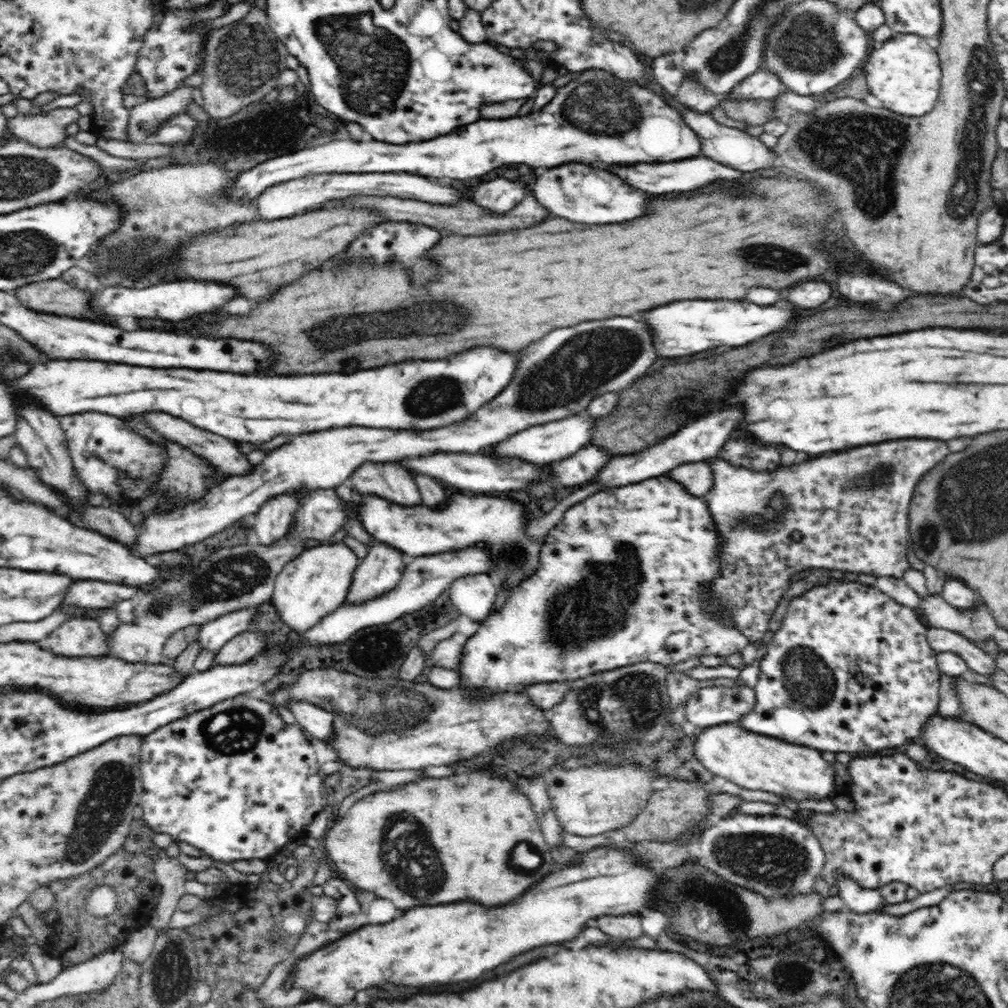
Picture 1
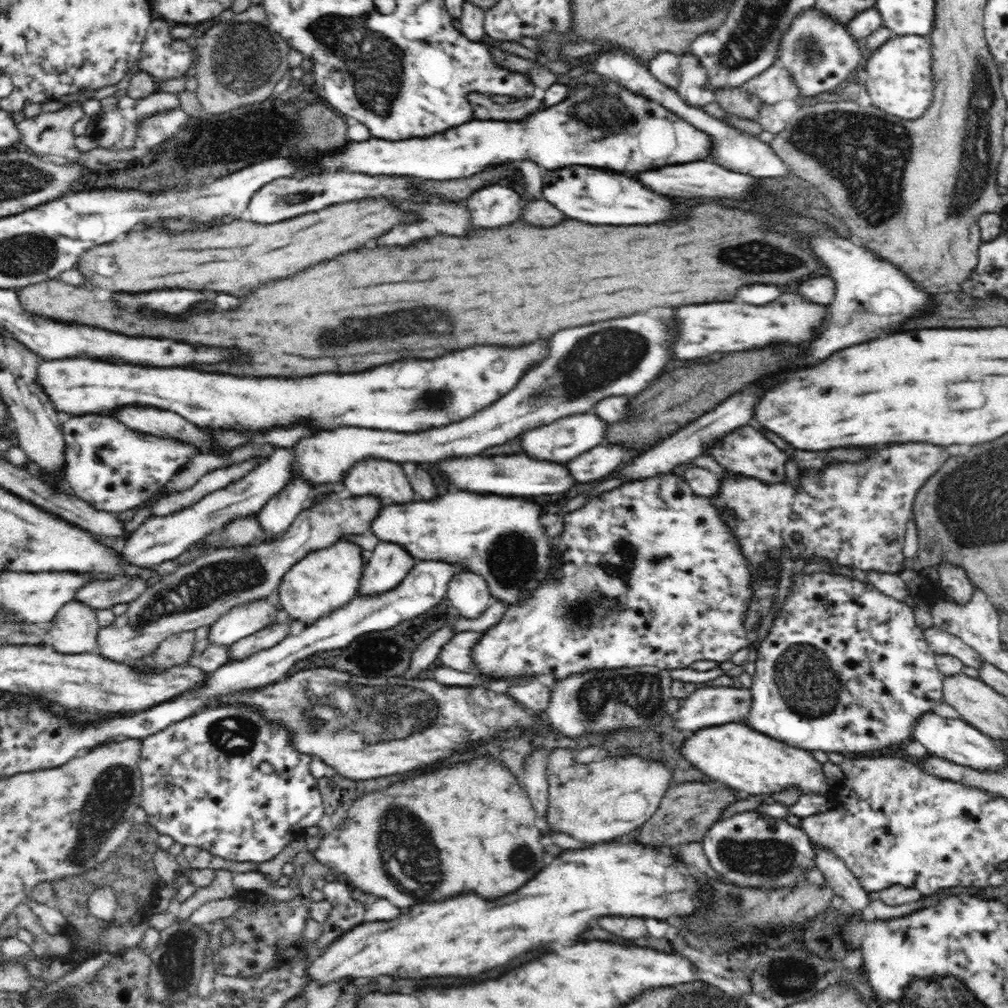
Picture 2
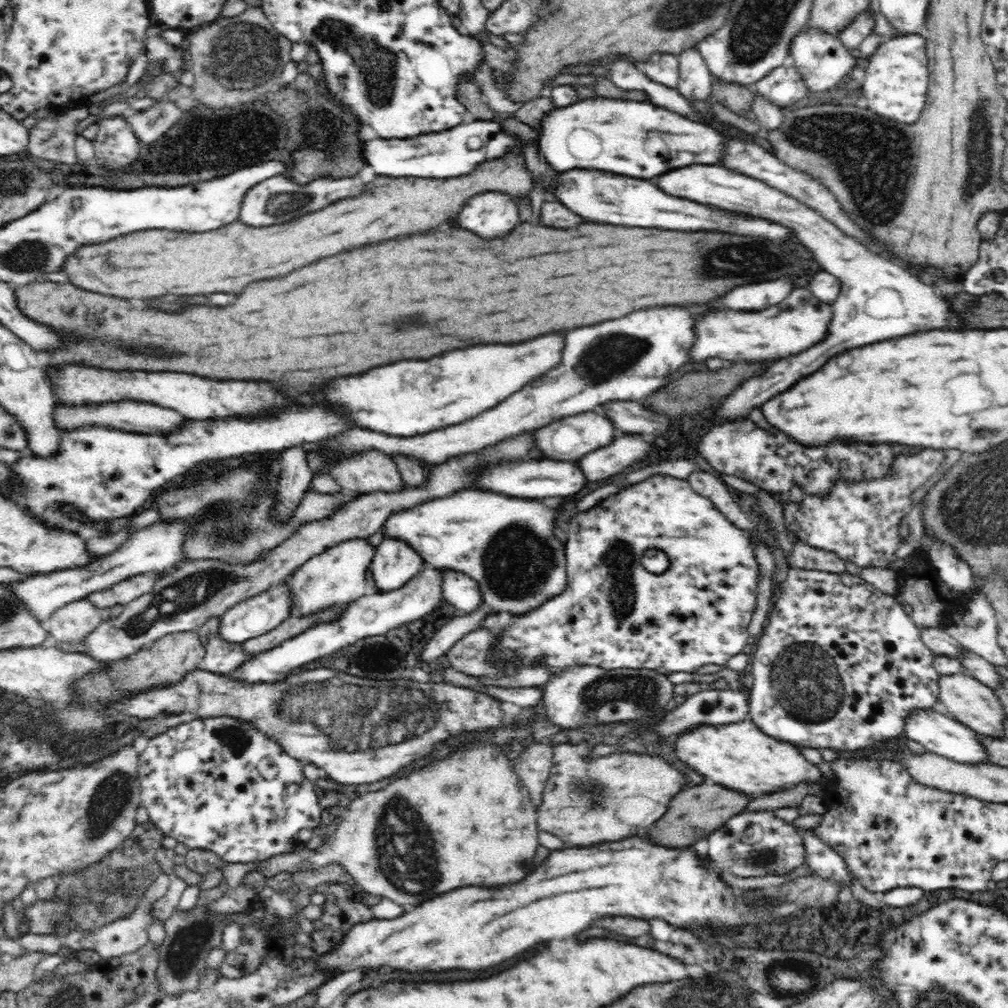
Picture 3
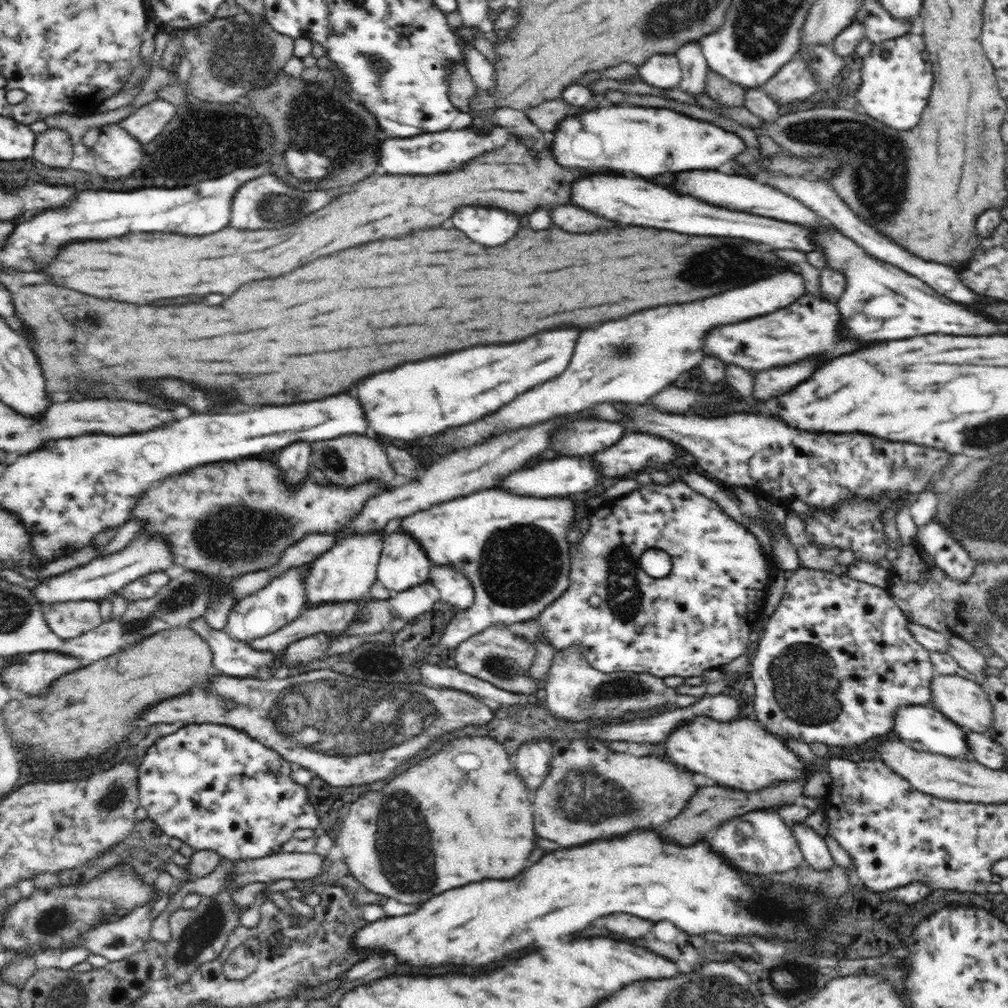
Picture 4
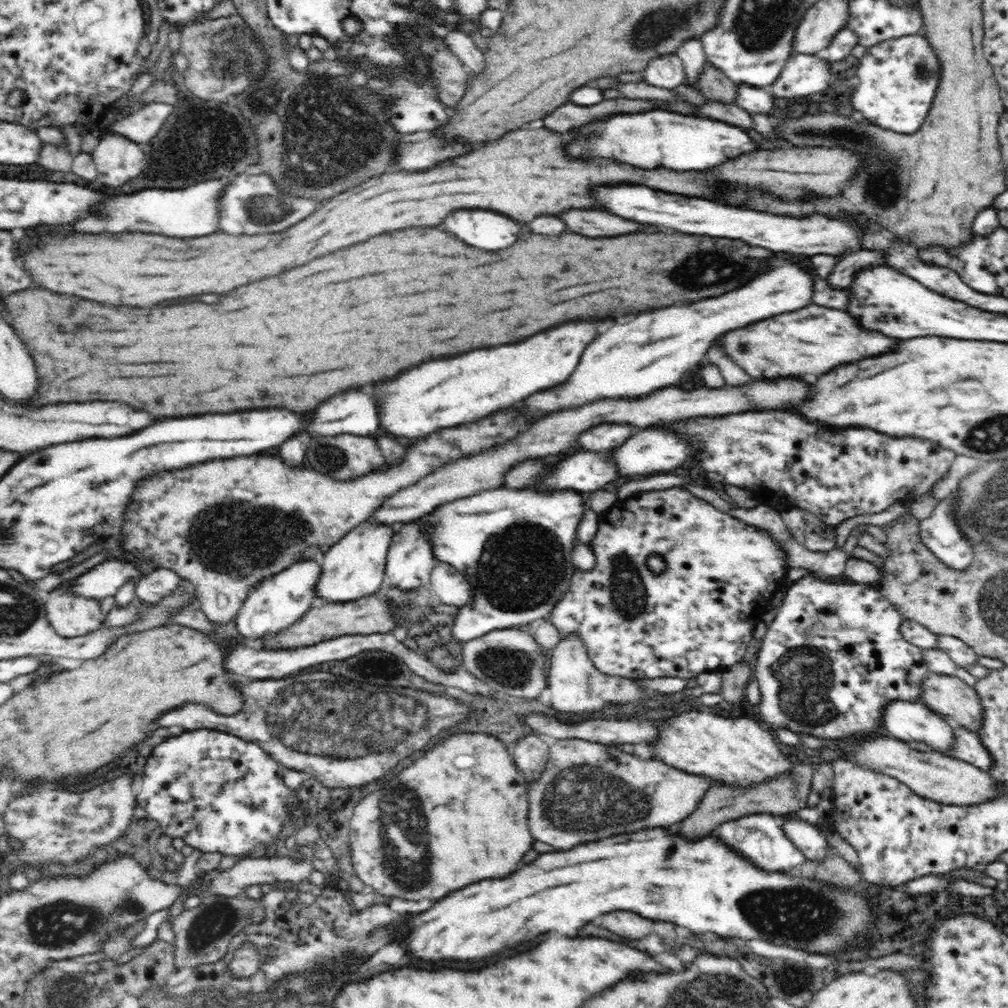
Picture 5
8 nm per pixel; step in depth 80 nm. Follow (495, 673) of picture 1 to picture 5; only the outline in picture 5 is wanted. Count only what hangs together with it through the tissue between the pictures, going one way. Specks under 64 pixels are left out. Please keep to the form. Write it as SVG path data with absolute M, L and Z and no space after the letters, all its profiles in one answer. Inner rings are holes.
M674 486L666 490L650 490L635 493L626 499L618 499L610 506L606 513L602 513L598 520L598 532L589 543L590 549L594 551L596 567L589 572L576 571L570 580L570 589L560 602L553 606L550 612L551 622L559 631L560 638L567 637L569 634L578 635L584 645L594 666L601 672L612 676L625 676L626 678L658 678L671 676L674 678L697 678L704 672L717 672L725 669L737 662L742 661L742 657L748 650L748 644L752 640L752 631L762 620L762 614L769 610L769 601L781 588L780 584L785 585L785 577L789 571L787 556L784 549L776 543L774 537L770 537L766 531L762 531L755 526L746 524L714 508L701 498L696 498L691 492L681 486ZM652 554L658 554L666 561L666 570L660 574L650 572L648 558Z

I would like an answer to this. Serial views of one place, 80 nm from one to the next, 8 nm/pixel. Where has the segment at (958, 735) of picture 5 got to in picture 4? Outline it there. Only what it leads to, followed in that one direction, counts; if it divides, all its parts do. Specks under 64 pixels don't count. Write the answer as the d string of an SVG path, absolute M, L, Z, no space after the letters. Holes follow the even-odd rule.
M965 731L965 739L972 761L979 762L992 770L1003 769L1007 765L1003 748L985 733Z

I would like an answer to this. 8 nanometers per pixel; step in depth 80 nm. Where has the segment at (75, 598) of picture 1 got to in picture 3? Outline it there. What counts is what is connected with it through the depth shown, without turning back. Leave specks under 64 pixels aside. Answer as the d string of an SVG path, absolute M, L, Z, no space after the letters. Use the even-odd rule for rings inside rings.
M145 573L112 586L110 589L90 594L86 600L96 608L112 608L114 605L128 604L144 594L149 594L160 578L156 573Z

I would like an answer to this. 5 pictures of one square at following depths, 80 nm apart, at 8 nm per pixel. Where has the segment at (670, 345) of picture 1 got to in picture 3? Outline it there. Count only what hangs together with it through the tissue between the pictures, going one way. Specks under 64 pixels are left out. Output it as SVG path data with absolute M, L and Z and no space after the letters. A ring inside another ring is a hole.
M806 288L794 290L782 304L760 312L708 312L696 326L696 342L690 360L721 358L732 362L776 362L820 344L832 322L830 304L818 300Z

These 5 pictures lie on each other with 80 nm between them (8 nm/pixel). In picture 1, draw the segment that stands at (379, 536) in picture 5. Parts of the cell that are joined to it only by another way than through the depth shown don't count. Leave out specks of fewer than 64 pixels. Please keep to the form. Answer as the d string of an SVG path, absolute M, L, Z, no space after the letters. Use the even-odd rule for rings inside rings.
M343 542L308 547L276 576L272 605L290 630L298 634L311 630L327 614L344 605L360 562Z

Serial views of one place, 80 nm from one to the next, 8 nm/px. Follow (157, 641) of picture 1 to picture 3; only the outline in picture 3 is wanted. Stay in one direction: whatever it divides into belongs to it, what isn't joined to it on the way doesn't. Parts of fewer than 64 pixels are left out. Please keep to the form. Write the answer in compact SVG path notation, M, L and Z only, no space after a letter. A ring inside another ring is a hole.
M532 432L520 433L504 442L498 442L496 446L488 446L488 450L484 450L482 456L476 452L476 454L456 456L456 458L446 460L444 464L432 466L426 476L426 482L419 487L406 486L391 493L376 491L360 494L356 500L340 506L330 518L302 524L288 540L280 542L280 546L276 546L268 554L262 554L262 559L252 563L230 564L212 559L183 563L178 571L156 581L154 589L149 594L144 594L141 598L125 604L118 616L112 616L109 620L103 621L96 630L86 636L83 649L79 652L106 663L121 661L151 645L151 642L166 637L167 634L197 631L210 620L210 617L221 617L235 604L254 598L272 589L272 586L282 584L282 581L290 578L297 569L300 569L300 566L316 554L322 554L340 542L353 538L366 539L376 534L382 528L384 520L396 510L408 510L428 500L446 498L454 492L466 490L476 480L478 466L523 460L532 456L530 454L532 448L536 448Z

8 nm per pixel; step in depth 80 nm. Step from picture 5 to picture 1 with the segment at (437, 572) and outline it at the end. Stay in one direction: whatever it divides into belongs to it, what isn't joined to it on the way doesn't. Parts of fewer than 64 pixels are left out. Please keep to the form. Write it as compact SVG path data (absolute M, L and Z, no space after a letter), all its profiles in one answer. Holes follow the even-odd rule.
M470 574L452 581L450 600L459 614L469 616L473 621L482 622L490 611L497 596L497 584L488 574Z

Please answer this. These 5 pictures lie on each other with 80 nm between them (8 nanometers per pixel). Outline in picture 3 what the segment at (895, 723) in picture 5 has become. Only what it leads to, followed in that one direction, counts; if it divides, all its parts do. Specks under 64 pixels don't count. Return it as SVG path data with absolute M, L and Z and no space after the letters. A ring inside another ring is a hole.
M933 709L912 711L905 718L903 734L908 739L916 740L916 742L922 744L926 748L926 752L931 752L964 764L987 762L987 754L985 753L985 748L983 748L983 742L980 742L980 735L978 733L964 726L964 723L946 717Z

